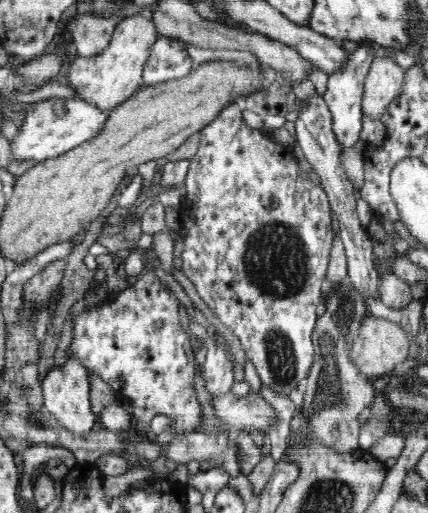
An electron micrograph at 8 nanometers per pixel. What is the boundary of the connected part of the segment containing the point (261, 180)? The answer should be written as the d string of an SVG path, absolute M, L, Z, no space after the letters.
M236 102L231 103L217 115L217 119L213 123L209 123L205 129L200 131L199 148L190 161L190 167L184 181L187 193L179 207L179 217L182 223L181 237L184 243L181 269L196 287L199 297L203 299L207 307L212 309L219 321L229 327L240 339L241 345L246 351L246 357L251 360L251 363L257 369L261 383L264 383L276 393L289 396L291 389L302 389L314 363L311 333L313 333L315 319L317 319L323 301L322 282L326 279L326 271L330 261L335 219L331 218L333 213L331 213L330 201L323 186L313 183L309 178L309 174L299 167L299 153L290 146L289 153L285 153L287 161L279 163L279 159L283 155L283 143L279 142L279 149L277 149L277 145L273 145L273 141L265 135L265 130L253 129L243 121L243 114L244 111L239 108Z

